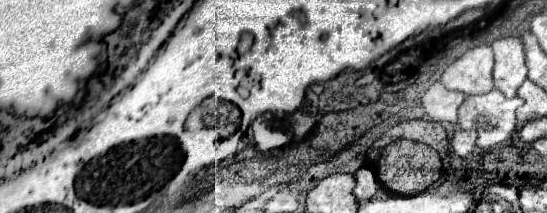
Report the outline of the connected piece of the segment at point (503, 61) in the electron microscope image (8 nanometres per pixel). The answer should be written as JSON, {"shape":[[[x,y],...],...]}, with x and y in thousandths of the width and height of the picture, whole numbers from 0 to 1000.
{"shape":[[[918,174],[899,202],[903,221],[903,408],[918,427],[925,455],[940,455],[954,380],[962,371],[962,296],[958,296],[958,221],[947,174]]]}

